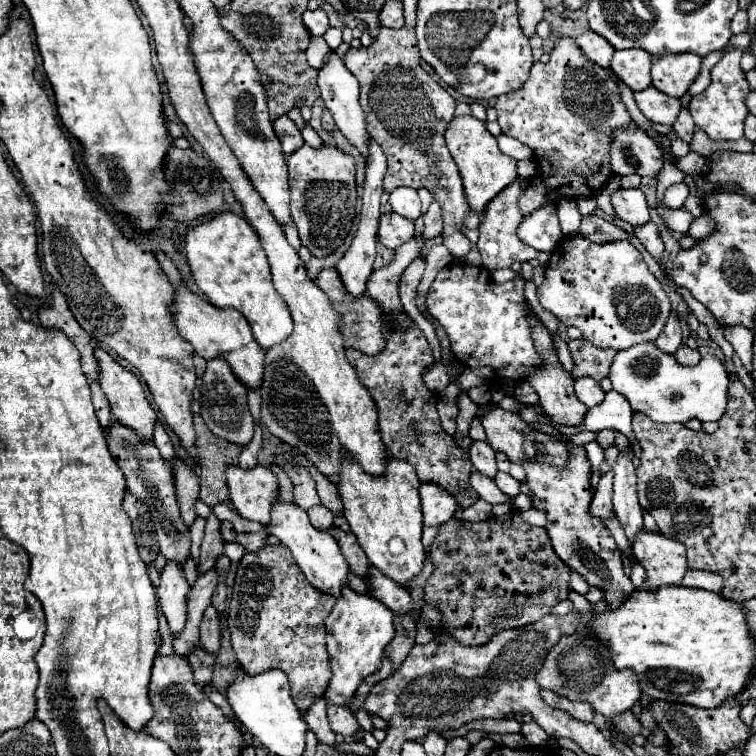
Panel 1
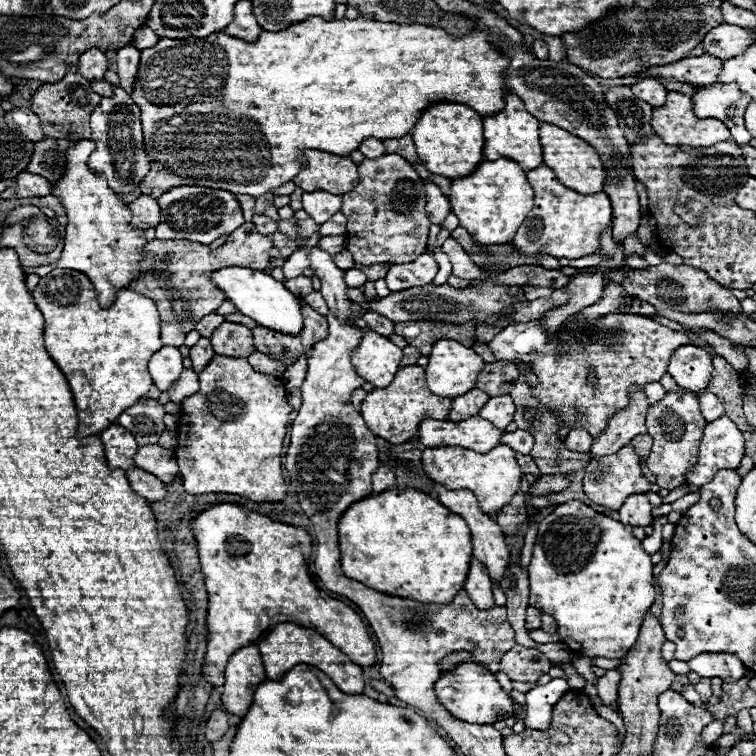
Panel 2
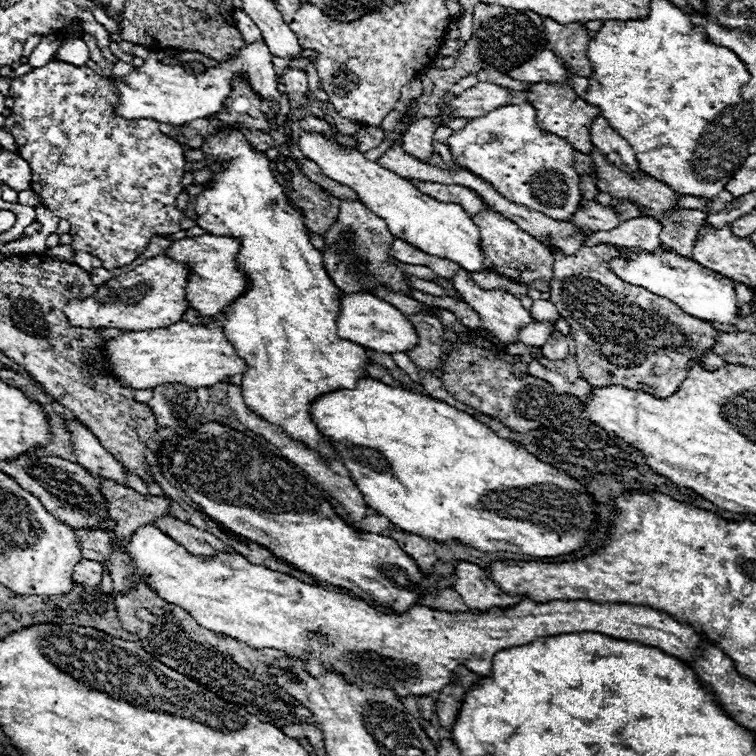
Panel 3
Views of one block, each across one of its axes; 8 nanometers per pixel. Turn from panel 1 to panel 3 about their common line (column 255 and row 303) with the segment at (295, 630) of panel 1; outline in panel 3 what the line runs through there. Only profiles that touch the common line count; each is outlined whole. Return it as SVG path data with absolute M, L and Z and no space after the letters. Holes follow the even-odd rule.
M598 244L592 248L582 246L574 256L562 256L556 250L552 250L552 254L554 278L550 284L550 302L570 324L572 338L576 342L576 362L582 378L590 386L624 384L628 388L644 388L646 392L664 398L676 392L676 388L686 378L690 364L710 352L716 338L716 330L708 322L688 316L670 300L620 280L606 264L608 258L618 254L612 244Z

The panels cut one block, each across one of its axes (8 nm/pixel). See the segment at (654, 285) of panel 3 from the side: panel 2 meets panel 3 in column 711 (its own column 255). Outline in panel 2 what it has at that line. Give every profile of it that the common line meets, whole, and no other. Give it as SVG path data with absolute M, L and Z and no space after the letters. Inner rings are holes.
M226 266L212 274L212 282L228 296L228 300L242 312L244 316L256 320L264 328L272 328L276 332L296 334L302 328L300 300L294 296L282 282L274 280L264 270L252 270L242 266Z

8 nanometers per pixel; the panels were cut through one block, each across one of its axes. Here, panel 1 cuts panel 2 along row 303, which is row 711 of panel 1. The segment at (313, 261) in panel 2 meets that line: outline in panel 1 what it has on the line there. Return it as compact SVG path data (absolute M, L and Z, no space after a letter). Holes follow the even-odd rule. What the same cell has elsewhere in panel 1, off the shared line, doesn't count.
M328 702L326 704L326 712L328 712L328 722L330 722L330 728L336 732L336 734L342 734L342 736L348 736L348 734L354 734L358 732L358 722L356 722L356 716L352 710L344 708L344 706L338 706L338 704L332 704Z

